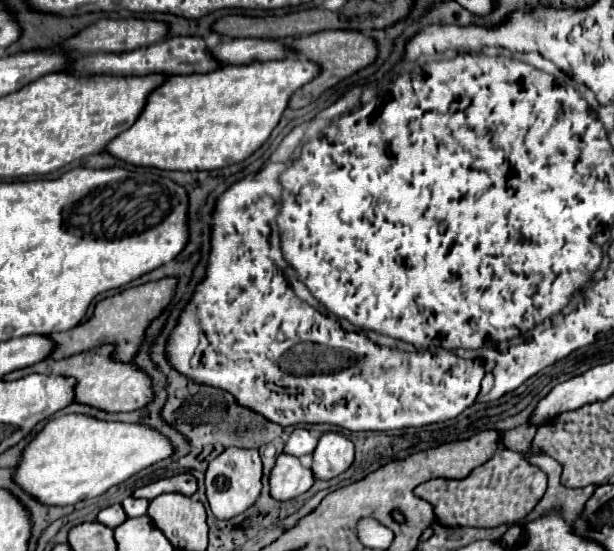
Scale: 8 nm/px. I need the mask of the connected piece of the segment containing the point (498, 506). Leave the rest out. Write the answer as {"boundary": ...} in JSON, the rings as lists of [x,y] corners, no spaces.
{"boundary":[[[508,448],[498,450],[488,462],[474,468],[462,480],[432,478],[416,486],[414,494],[432,504],[436,522],[446,528],[494,528],[500,524],[512,524],[526,518],[542,496],[532,496],[530,492],[530,462],[524,454],[512,452]]]}

